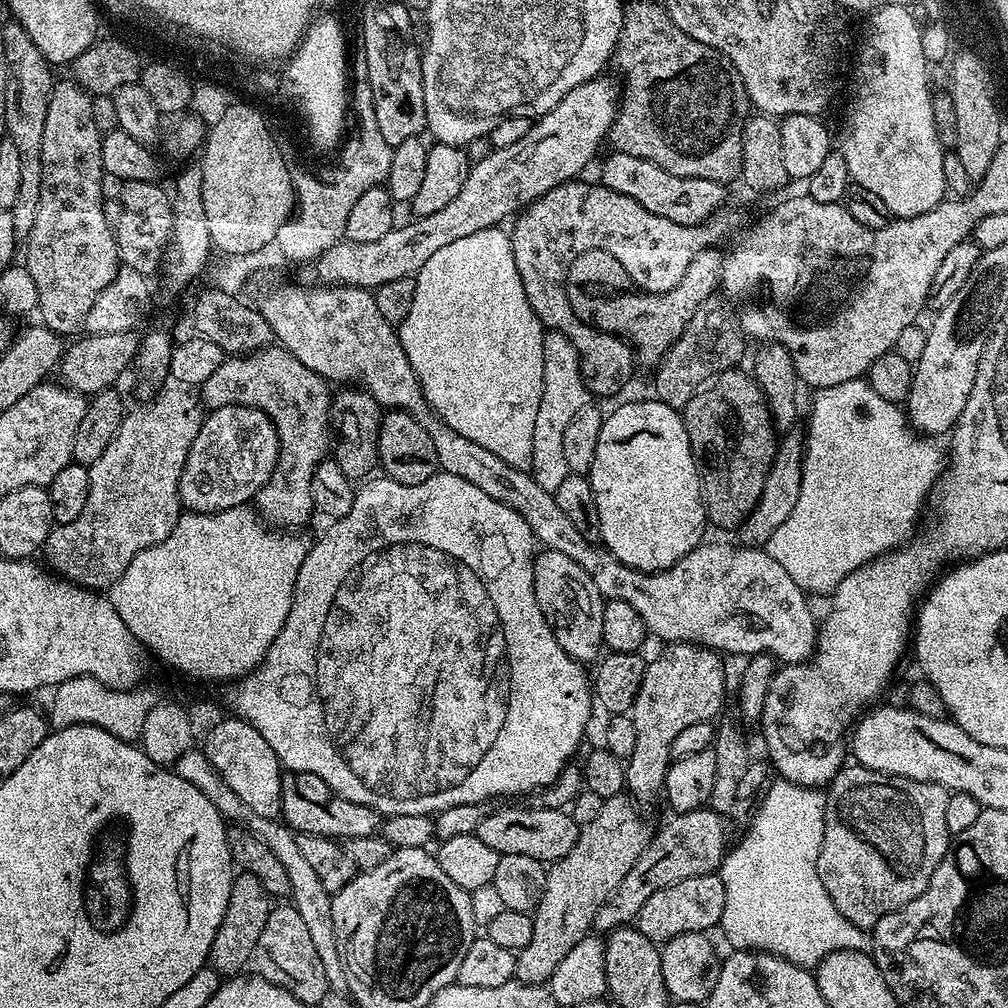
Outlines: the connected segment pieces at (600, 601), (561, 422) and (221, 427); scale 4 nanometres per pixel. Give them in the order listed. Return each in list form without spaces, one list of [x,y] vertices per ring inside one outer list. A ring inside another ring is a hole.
[[[558,550],[537,551],[532,569],[534,594],[538,598],[538,606],[546,622],[552,627],[558,646],[562,646],[562,650],[566,650],[566,654],[574,660],[595,661],[604,648],[602,610],[606,601],[600,595],[598,586],[594,586],[590,574],[586,574],[586,570],[582,570],[582,566],[574,562],[574,558],[558,554]]]
[[[545,331],[542,350],[542,402],[538,402],[538,415],[534,421],[534,454],[530,469],[534,482],[538,482],[542,490],[555,494],[558,486],[562,486],[562,481],[570,475],[566,466],[566,453],[562,451],[562,438],[566,434],[566,426],[574,419],[574,414],[589,407],[589,404],[590,393],[584,385],[574,342],[570,342],[566,334]]]
[[[237,404],[211,409],[186,454],[186,466],[182,466],[178,482],[181,505],[190,512],[245,507],[274,474],[279,453],[278,434],[262,410]]]

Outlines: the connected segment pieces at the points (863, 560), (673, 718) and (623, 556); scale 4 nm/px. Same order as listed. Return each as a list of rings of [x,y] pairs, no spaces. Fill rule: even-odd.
[[[867,379],[850,380],[842,382],[840,385],[821,388],[815,393],[812,400],[812,413],[808,416],[808,432],[804,441],[804,465],[802,466],[802,490],[798,493],[798,502],[794,505],[794,511],[790,513],[790,518],[770,534],[766,551],[774,562],[782,565],[782,570],[794,578],[794,582],[805,594],[812,592],[835,593],[837,586],[844,578],[854,574],[863,564],[868,564],[872,560],[877,560],[879,556],[885,556],[912,539],[921,523],[920,511],[924,508],[924,499],[933,495],[937,480],[940,479],[940,473],[946,467],[946,456],[940,453],[940,448],[935,439],[925,438],[917,432],[908,422],[905,409],[894,402],[886,402],[886,398],[874,394],[872,387],[868,385]]]
[[[672,642],[665,648],[668,649],[653,664],[651,661],[645,667],[642,686],[630,713],[634,730],[638,730],[638,739],[634,742],[634,754],[630,754],[626,761],[626,788],[636,802],[652,800],[663,793],[664,776],[673,761],[670,746],[674,738],[678,738],[678,733],[686,730],[686,726],[694,726],[694,722],[715,721],[715,716],[724,708],[724,691],[728,688],[721,653],[695,642]]]
[[[655,398],[619,403],[613,413],[604,417],[594,454],[592,468],[586,475],[594,490],[594,502],[598,502],[600,540],[618,562],[634,570],[661,572],[674,566],[674,562],[690,554],[705,539],[700,470],[692,456],[684,417],[677,409]]]

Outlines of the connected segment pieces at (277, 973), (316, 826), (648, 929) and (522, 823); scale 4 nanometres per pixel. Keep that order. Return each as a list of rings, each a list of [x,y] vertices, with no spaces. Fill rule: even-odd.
[[[284,902],[281,908],[273,907],[266,918],[266,926],[262,926],[262,934],[258,937],[258,946],[254,957],[255,971],[264,980],[282,986],[282,990],[290,990],[294,998],[306,1002],[310,1006],[319,1006],[330,985],[326,978],[326,970],[322,966],[322,958],[318,958],[318,950],[314,946],[314,938],[310,933],[302,914]]]
[[[285,771],[282,775],[280,816],[293,832],[331,836],[333,838],[366,838],[381,831],[382,816],[370,806],[350,802],[334,795],[330,786],[309,772]]]
[[[719,875],[686,878],[686,882],[674,882],[674,886],[666,886],[666,890],[658,890],[658,894],[652,895],[637,914],[634,927],[657,946],[662,946],[670,938],[678,938],[678,934],[715,929],[725,906],[726,886],[722,886]]]
[[[494,808],[482,822],[478,822],[474,835],[482,838],[485,846],[490,846],[499,856],[525,856],[541,862],[561,860],[578,838],[581,825],[574,823],[571,815],[562,808]]]

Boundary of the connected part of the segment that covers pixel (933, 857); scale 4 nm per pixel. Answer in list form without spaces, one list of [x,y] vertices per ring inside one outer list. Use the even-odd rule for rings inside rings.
[[[859,766],[841,768],[832,783],[827,785],[824,805],[824,837],[816,863],[818,878],[822,878],[822,886],[826,886],[826,894],[830,894],[830,902],[834,902],[834,906],[838,906],[841,914],[850,922],[854,922],[854,926],[870,930],[883,916],[914,902],[914,898],[918,898],[918,894],[926,890],[934,870],[938,870],[942,858],[948,853],[950,847],[950,833],[946,826],[946,806],[949,795],[948,789],[943,788],[941,784],[918,782],[905,776],[883,776],[880,772],[869,772],[868,769]]]

